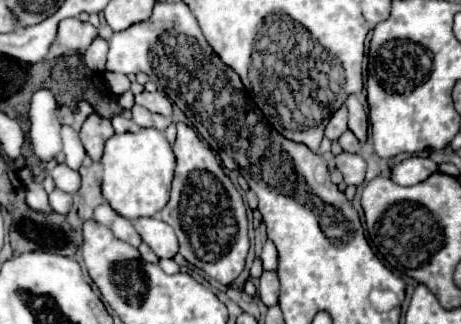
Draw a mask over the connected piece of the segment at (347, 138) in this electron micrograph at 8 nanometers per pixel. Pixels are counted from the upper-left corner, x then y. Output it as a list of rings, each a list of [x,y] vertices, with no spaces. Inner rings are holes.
[[[346,130],[340,138],[338,138],[338,142],[340,142],[340,146],[342,146],[342,150],[344,152],[360,152],[360,142],[356,140],[356,136],[350,132],[350,130]]]

